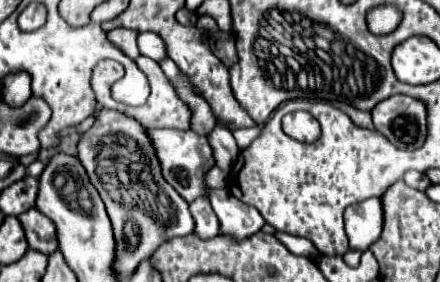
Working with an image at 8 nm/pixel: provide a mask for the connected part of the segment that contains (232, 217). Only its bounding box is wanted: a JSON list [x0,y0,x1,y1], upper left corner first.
[209,189,265,242]

